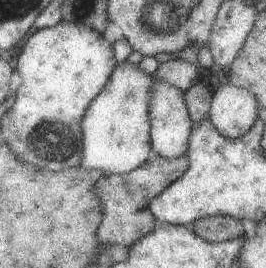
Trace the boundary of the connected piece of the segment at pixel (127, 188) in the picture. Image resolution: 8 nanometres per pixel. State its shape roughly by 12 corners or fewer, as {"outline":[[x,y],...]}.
{"outline":[[152,153],[143,166],[104,175],[101,236],[133,246],[155,230],[151,201],[190,167],[187,154]]}

